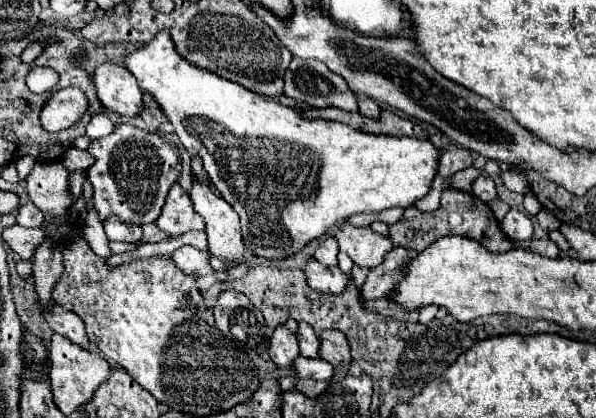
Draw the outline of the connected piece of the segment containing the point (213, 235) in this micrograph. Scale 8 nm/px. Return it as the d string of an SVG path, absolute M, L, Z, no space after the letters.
M194 183L190 191L194 209L206 223L210 253L222 259L230 269L244 261L244 243L236 211L208 185Z

